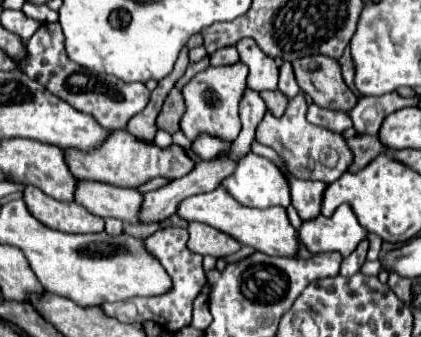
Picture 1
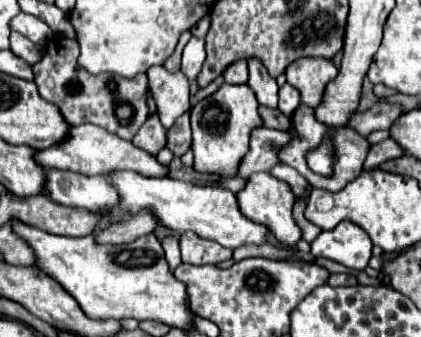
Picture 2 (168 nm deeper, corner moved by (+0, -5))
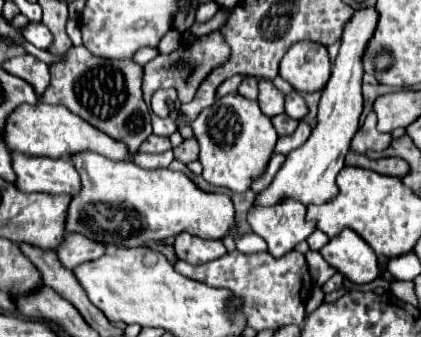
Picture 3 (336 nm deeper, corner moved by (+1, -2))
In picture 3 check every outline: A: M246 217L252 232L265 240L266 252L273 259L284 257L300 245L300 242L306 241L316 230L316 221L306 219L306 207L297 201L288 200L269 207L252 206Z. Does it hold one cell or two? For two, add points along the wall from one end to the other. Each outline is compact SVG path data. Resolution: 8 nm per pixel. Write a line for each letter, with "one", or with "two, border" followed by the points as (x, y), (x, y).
A: one

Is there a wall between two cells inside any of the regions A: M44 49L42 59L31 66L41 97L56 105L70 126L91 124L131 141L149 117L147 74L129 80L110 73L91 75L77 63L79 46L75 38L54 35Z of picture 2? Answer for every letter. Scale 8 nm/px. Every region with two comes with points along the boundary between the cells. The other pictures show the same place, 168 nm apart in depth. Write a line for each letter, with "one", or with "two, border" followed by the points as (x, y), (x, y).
A: one

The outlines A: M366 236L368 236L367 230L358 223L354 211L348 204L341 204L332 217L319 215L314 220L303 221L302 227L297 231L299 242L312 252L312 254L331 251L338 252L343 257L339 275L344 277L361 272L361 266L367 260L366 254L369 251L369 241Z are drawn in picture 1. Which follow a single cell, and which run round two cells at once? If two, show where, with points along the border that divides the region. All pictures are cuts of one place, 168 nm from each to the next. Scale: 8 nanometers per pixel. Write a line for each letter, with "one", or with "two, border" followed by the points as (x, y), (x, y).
A: two, border (366, 239), (348, 255), (343, 257)

